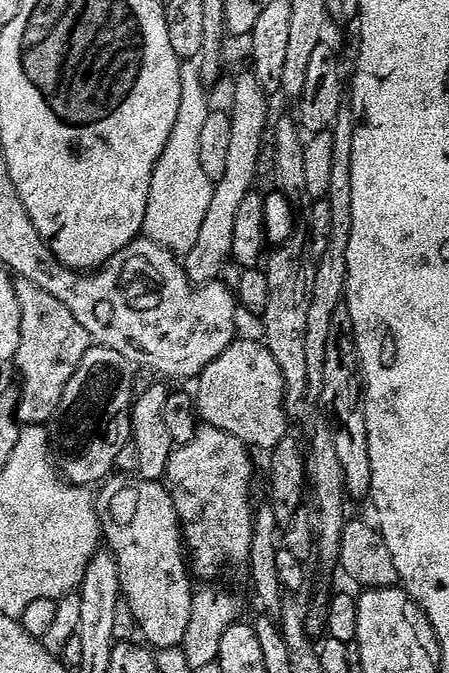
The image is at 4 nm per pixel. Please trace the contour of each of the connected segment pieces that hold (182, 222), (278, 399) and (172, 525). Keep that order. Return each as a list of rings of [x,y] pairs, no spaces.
[[[184,62],[180,65],[180,101],[174,126],[170,126],[170,138],[158,154],[158,162],[150,174],[150,186],[146,198],[143,235],[161,244],[173,254],[183,254],[194,246],[202,218],[206,218],[206,206],[210,206],[213,181],[206,178],[202,162],[198,158],[198,138],[206,115],[204,108],[206,85],[200,79],[200,69],[195,63]]]
[[[233,340],[230,346],[226,346],[226,350],[222,350],[222,354],[218,354],[218,358],[214,358],[214,362],[210,362],[201,370],[200,375],[195,377],[194,384],[196,384],[196,388],[194,387],[196,410],[203,423],[234,434],[234,438],[238,438],[253,449],[270,450],[284,436],[289,435],[287,416],[289,413],[284,402],[282,370],[278,370],[274,354],[270,354],[268,347],[260,340]]]
[[[135,474],[116,475],[109,475],[99,485],[100,492],[98,488],[94,499],[96,515],[100,518],[103,541],[118,562],[118,582],[123,603],[130,606],[136,619],[139,635],[144,635],[143,639],[153,649],[180,646],[190,620],[194,585],[191,584],[193,581],[190,579],[190,568],[186,563],[186,549],[182,543],[180,520],[176,517],[176,507],[167,487],[160,480],[142,480]]]

